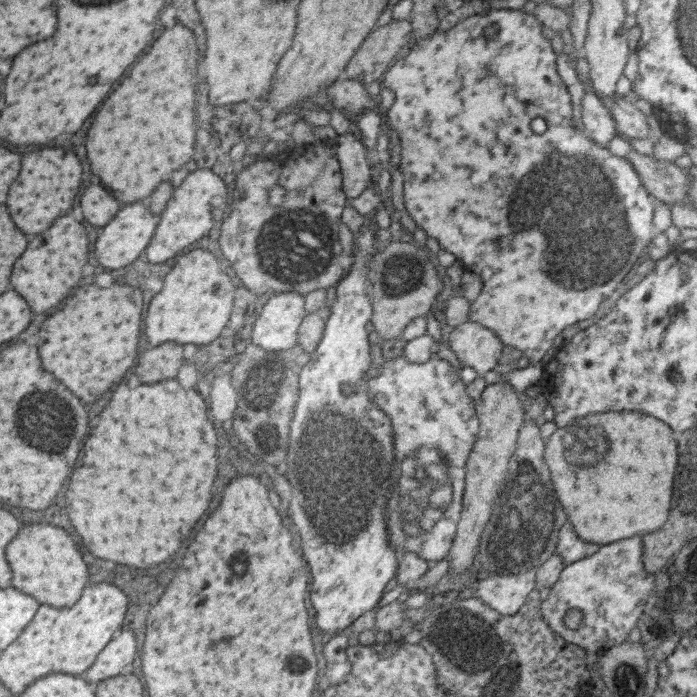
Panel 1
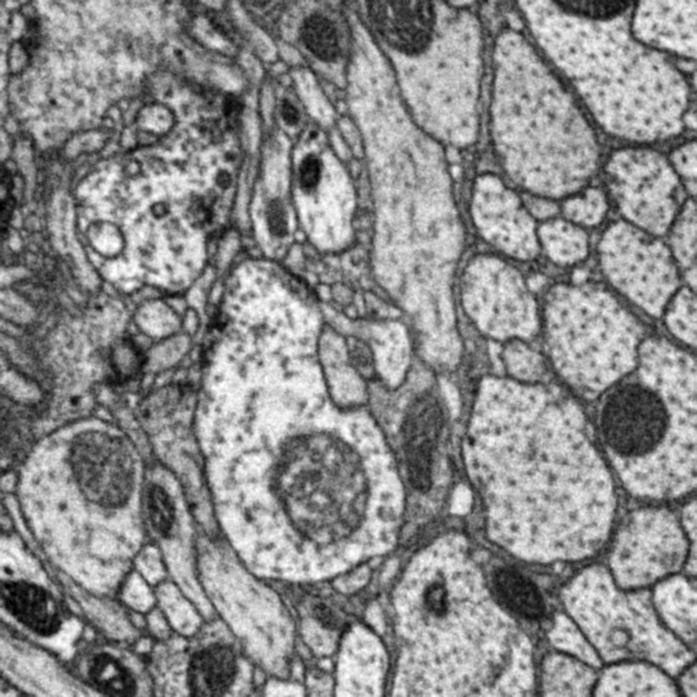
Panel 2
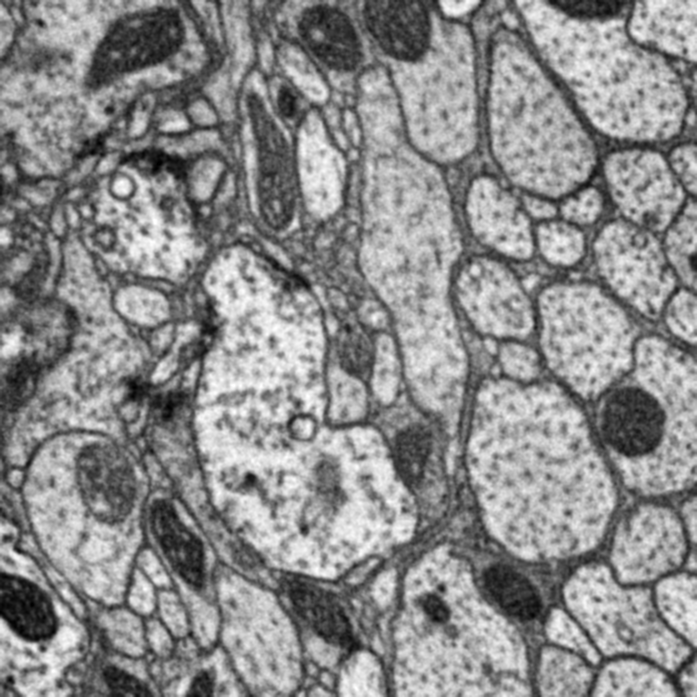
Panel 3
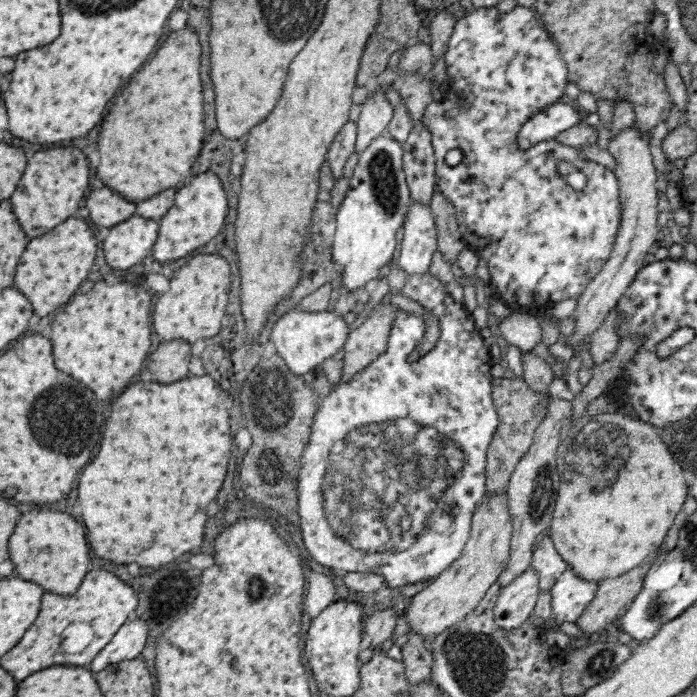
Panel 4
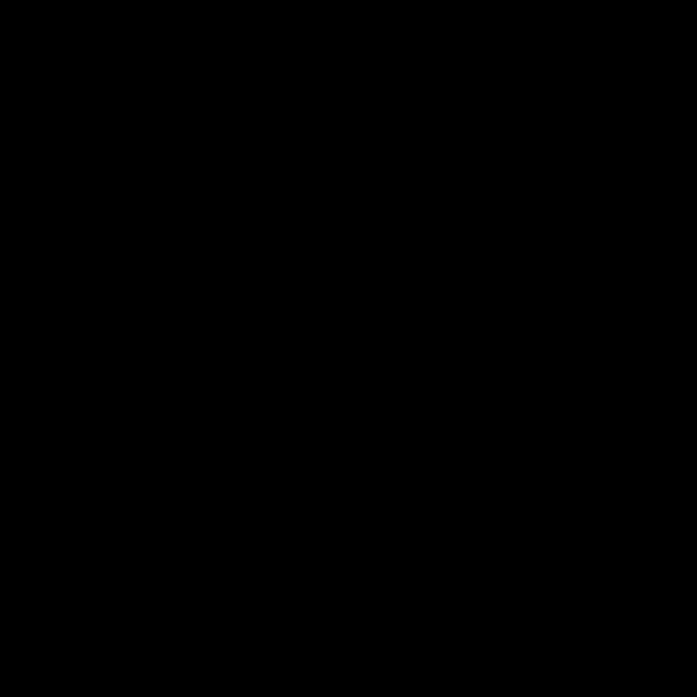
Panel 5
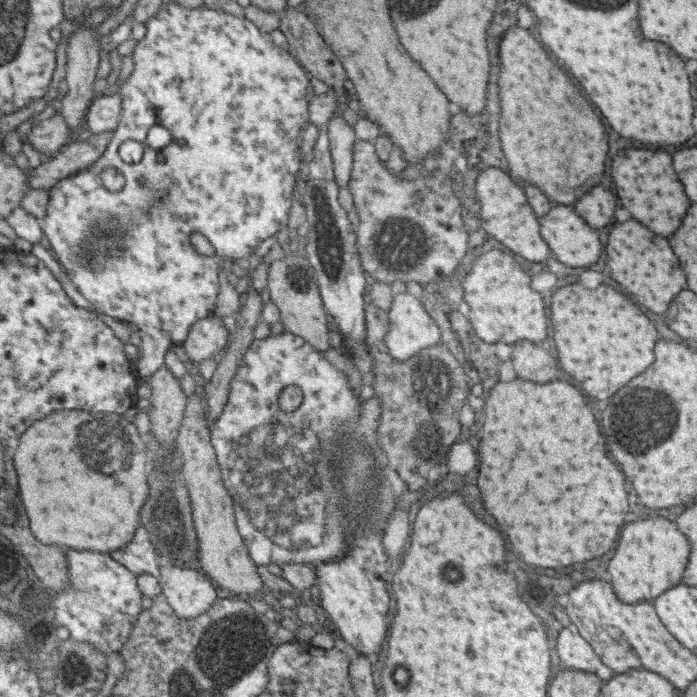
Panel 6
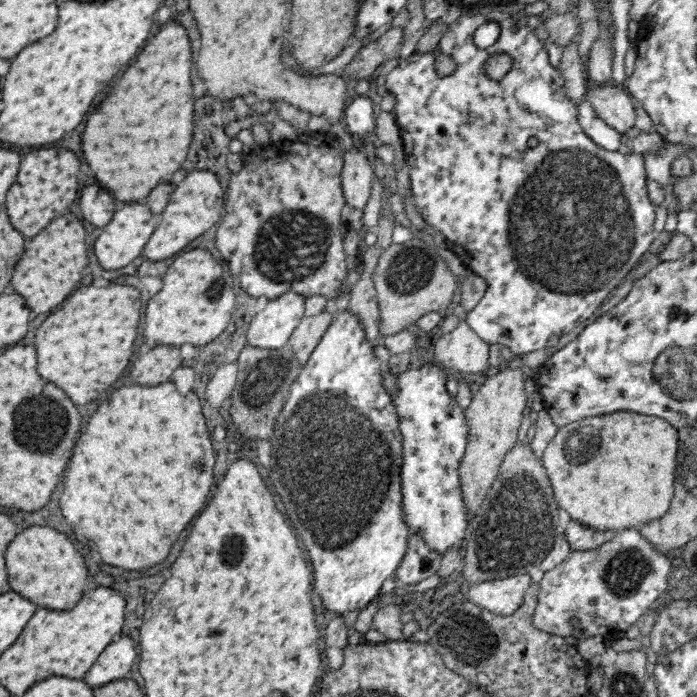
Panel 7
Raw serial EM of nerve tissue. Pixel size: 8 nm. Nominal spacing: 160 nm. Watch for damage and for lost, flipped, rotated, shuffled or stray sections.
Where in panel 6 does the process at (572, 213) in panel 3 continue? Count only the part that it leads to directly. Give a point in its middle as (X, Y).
(597, 206)

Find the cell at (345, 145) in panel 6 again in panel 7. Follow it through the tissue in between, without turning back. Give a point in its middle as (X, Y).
(356, 175)

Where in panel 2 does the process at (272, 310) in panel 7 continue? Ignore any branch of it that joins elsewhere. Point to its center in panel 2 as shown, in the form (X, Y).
(391, 342)

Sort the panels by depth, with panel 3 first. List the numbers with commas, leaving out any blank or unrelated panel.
3, 2, 4, 6, 1, 7

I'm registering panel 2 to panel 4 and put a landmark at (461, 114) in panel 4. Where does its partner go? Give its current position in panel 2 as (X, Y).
(235, 114)

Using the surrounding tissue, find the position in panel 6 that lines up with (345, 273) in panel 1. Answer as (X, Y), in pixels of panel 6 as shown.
(351, 273)

